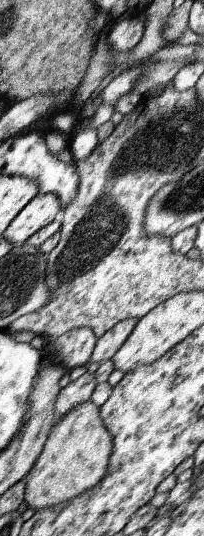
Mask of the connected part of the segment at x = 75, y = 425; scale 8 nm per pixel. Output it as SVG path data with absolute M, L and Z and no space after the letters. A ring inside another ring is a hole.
M90 400L77 405L73 411L69 411L67 415L63 415L63 419L59 419L55 423L43 451L39 455L39 459L35 461L33 469L27 473L24 501L27 503L28 508L39 511L39 509L55 507L55 505L61 505L65 501L73 501L75 497L87 493L89 489L99 485L103 481L103 477L107 475L112 453L113 437L107 432L107 427L105 427L105 423L101 419L100 407Z

